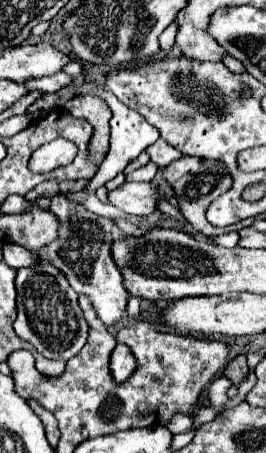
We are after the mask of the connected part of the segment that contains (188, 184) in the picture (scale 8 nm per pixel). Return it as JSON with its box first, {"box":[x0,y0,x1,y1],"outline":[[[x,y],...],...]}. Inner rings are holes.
{"box":[164,157,232,237],"outline":[[[180,157],[174,163],[170,163],[168,167],[164,167],[164,177],[176,191],[178,209],[194,225],[194,229],[198,233],[208,235],[208,237],[216,237],[216,235],[224,233],[224,229],[214,227],[206,219],[206,209],[210,207],[210,203],[232,187],[232,177],[222,161],[212,161],[212,159],[202,159],[202,157]]]}

